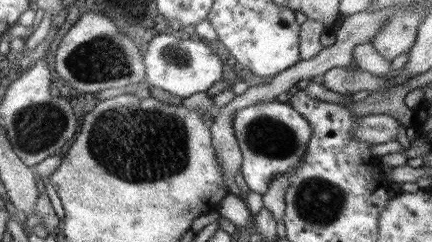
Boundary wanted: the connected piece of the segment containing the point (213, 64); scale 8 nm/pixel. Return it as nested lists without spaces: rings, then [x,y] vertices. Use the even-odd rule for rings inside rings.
[[[157,34],[148,43],[142,58],[145,72],[143,81],[181,99],[206,91],[215,81],[221,80],[223,66],[219,57],[210,50],[209,45],[194,37]]]

